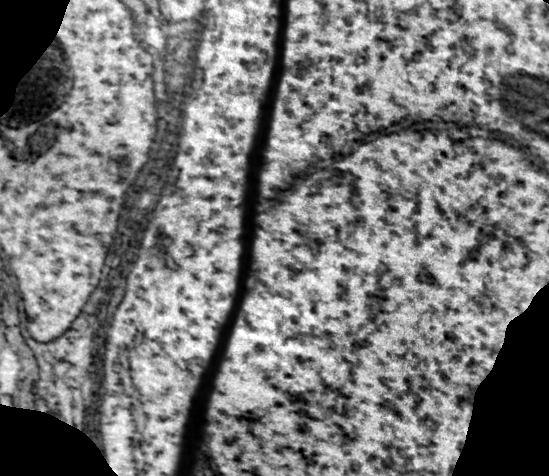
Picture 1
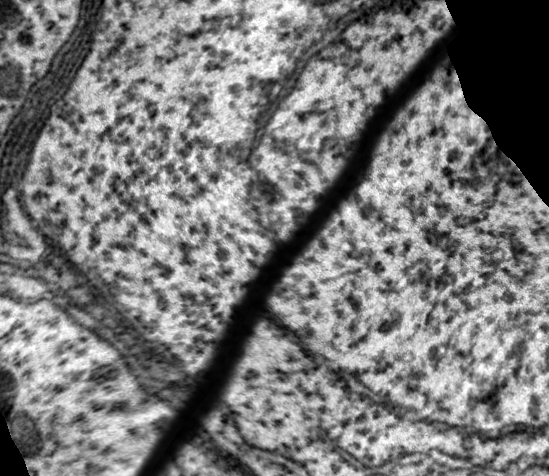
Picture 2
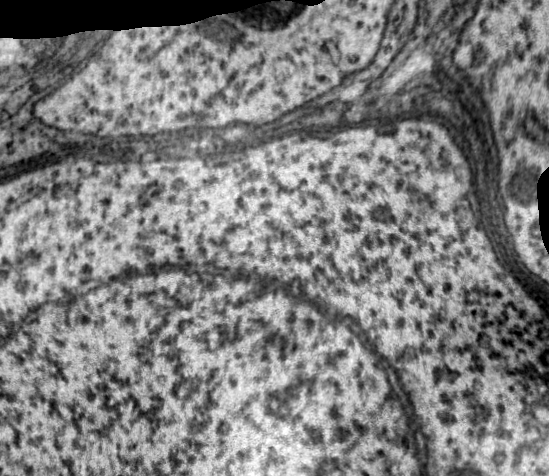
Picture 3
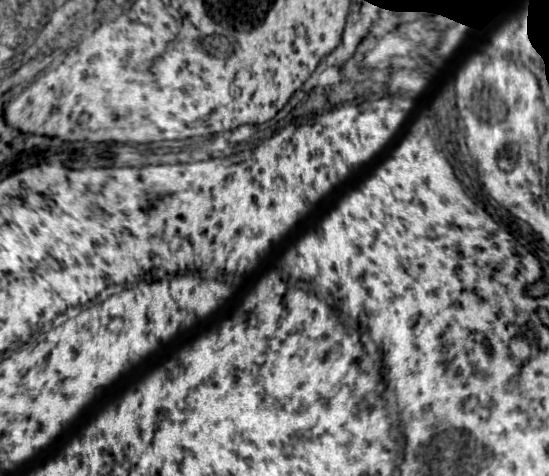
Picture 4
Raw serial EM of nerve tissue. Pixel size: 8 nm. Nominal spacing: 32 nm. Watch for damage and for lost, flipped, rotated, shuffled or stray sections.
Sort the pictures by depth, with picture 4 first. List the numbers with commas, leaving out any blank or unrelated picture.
4, 3, 1, 2

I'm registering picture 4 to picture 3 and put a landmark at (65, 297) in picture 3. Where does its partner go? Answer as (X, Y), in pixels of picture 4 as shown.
(92, 304)

